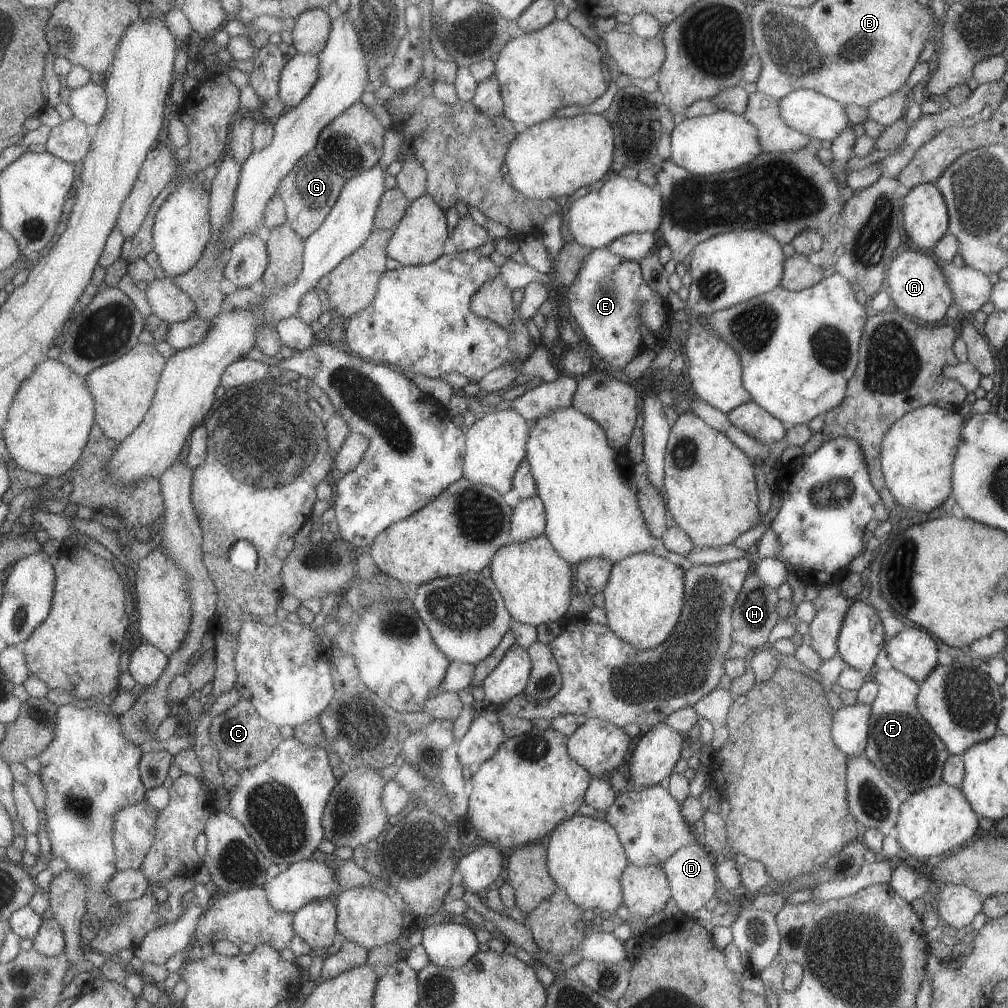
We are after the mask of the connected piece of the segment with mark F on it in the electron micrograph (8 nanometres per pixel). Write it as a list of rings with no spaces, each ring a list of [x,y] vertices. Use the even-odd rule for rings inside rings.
[[[893,668],[876,669],[869,676],[878,684],[878,689],[875,700],[870,704],[868,742],[864,755],[900,796],[938,785],[942,781],[942,768],[949,754],[942,740],[917,710],[918,682]]]

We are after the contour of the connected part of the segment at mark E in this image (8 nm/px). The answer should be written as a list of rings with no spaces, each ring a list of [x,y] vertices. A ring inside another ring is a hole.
[[[606,247],[590,249],[585,255],[575,280],[567,287],[563,301],[586,341],[610,372],[623,369],[627,362],[645,349],[639,326],[646,326],[655,334],[667,322],[670,310],[661,296],[643,281],[638,262],[620,259]]]

